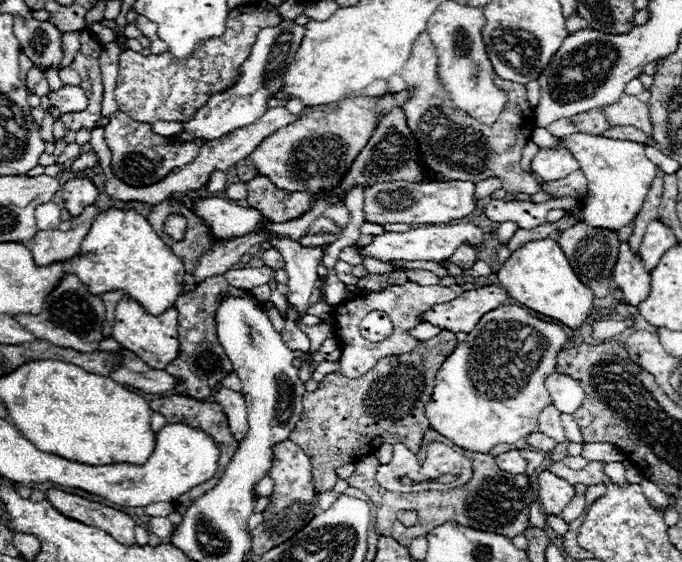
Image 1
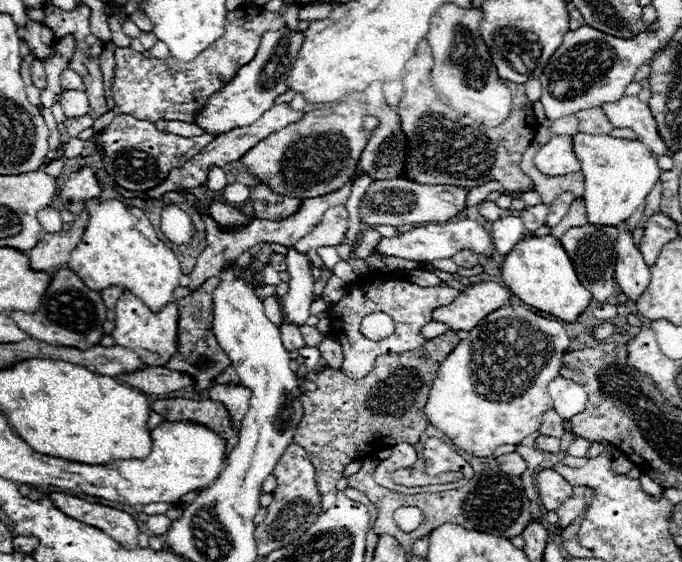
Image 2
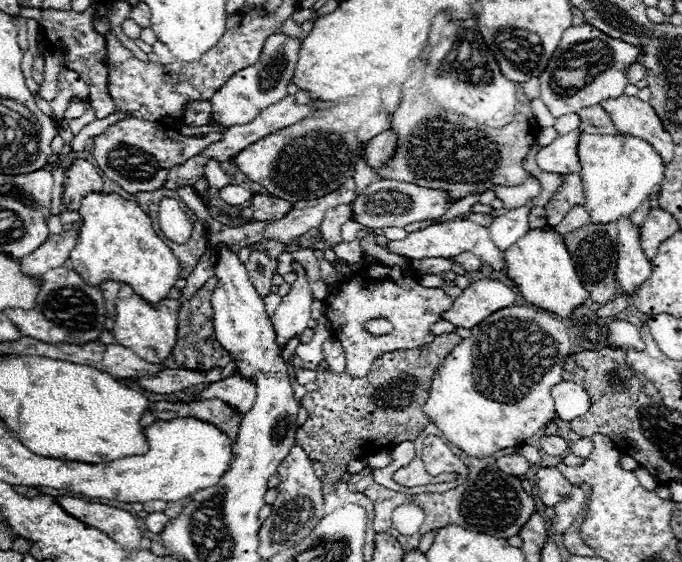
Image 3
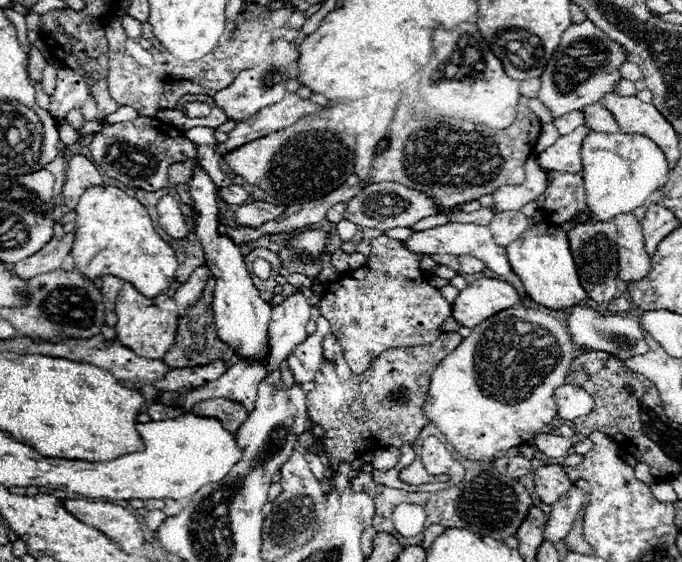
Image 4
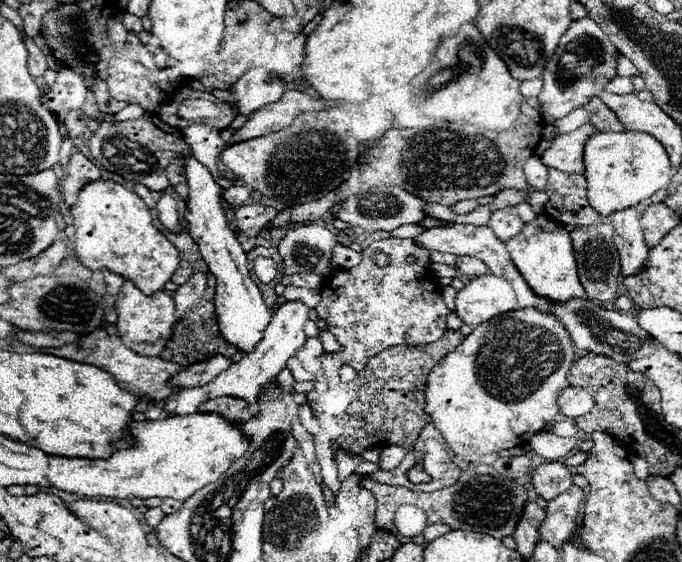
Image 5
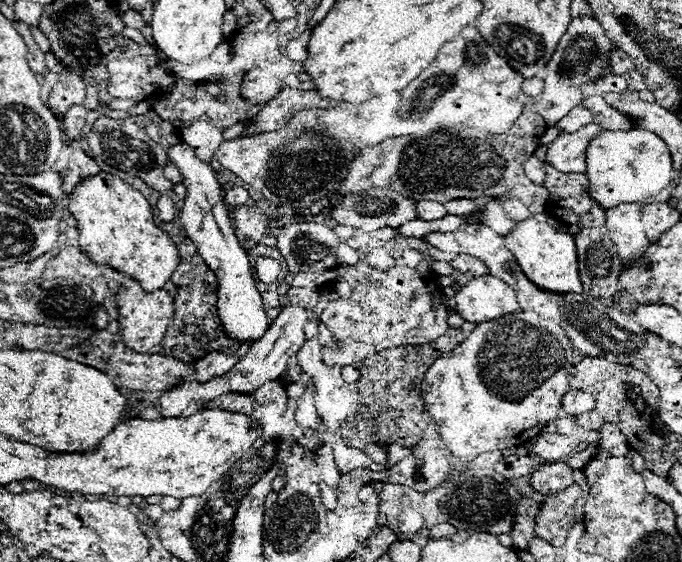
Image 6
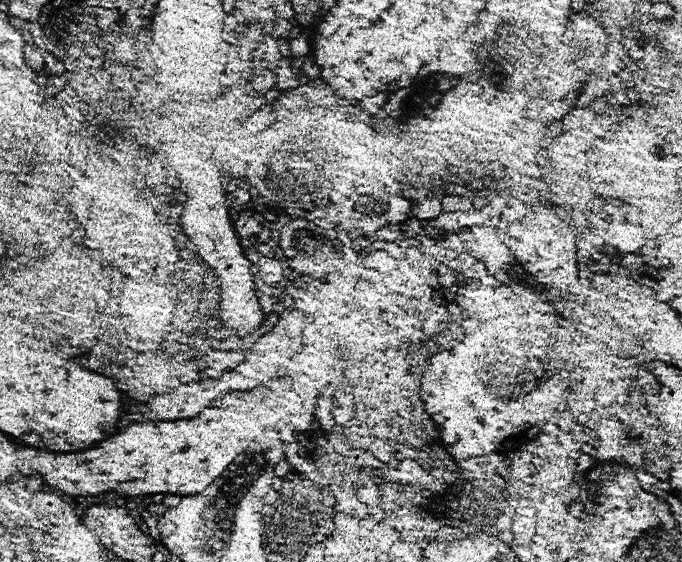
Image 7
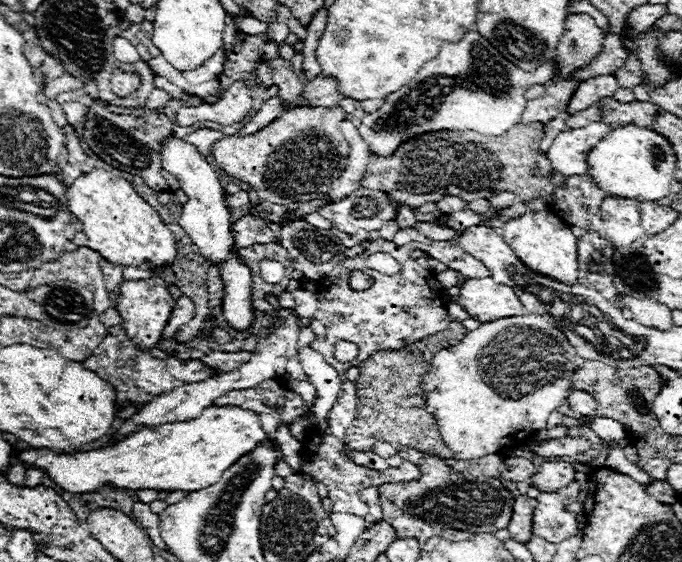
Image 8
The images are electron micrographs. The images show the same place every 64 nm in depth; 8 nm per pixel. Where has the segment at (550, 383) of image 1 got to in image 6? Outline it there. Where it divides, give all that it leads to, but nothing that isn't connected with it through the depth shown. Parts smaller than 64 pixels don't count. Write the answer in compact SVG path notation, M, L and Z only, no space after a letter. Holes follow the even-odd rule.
M570 390L564 398L562 398L562 408L572 414L572 416L578 416L578 414L584 414L584 412L592 412L595 408L595 400L582 392L582 390Z

